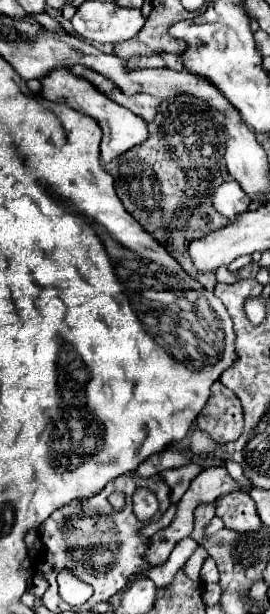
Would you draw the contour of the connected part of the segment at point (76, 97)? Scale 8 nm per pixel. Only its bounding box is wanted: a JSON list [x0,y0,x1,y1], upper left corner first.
[42,69,148,163]

